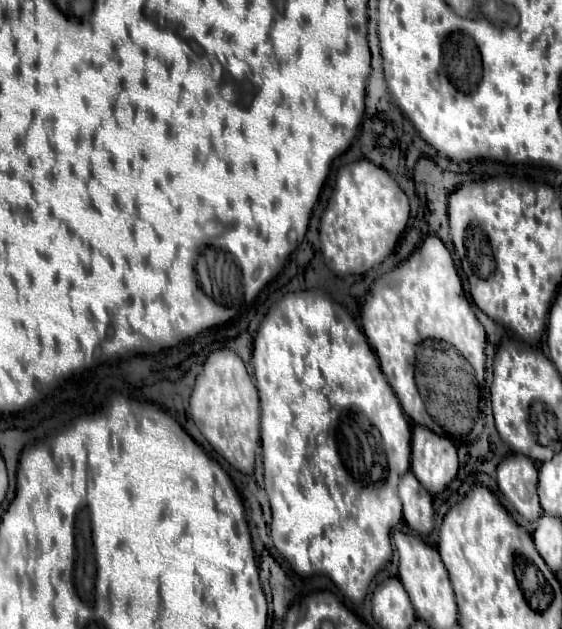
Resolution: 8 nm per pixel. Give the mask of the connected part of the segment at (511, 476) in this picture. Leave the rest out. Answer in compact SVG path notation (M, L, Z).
M509 455L497 467L497 485L511 507L527 521L543 515L537 497L537 465L523 455Z

